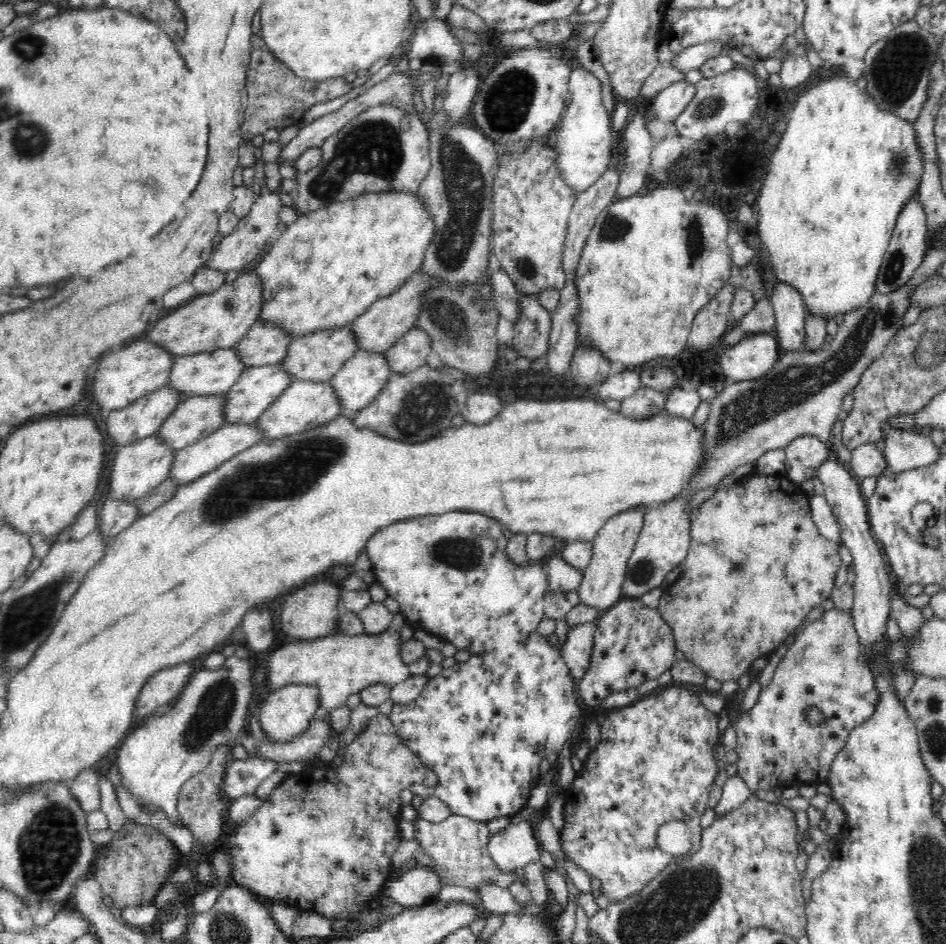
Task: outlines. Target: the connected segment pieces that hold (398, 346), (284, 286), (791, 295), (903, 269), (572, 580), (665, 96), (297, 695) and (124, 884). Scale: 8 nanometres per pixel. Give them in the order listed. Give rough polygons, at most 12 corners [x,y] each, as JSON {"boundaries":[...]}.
{"boundaries":[[[414,326],[385,353],[392,373],[426,363],[432,339]],[[419,194],[300,214],[254,270],[258,321],[350,325],[423,266]],[[774,288],[774,335],[781,351],[803,346],[808,316],[797,290]],[[919,195],[902,205],[876,291],[912,280],[929,249]],[[553,554],[544,566],[551,591],[576,591],[583,570]],[[680,79],[650,100],[651,117],[669,124],[694,98]],[[282,685],[263,701],[259,722],[288,743],[308,729],[318,687]],[[127,818],[93,868],[114,911],[150,904],[187,863],[158,828]]]}

